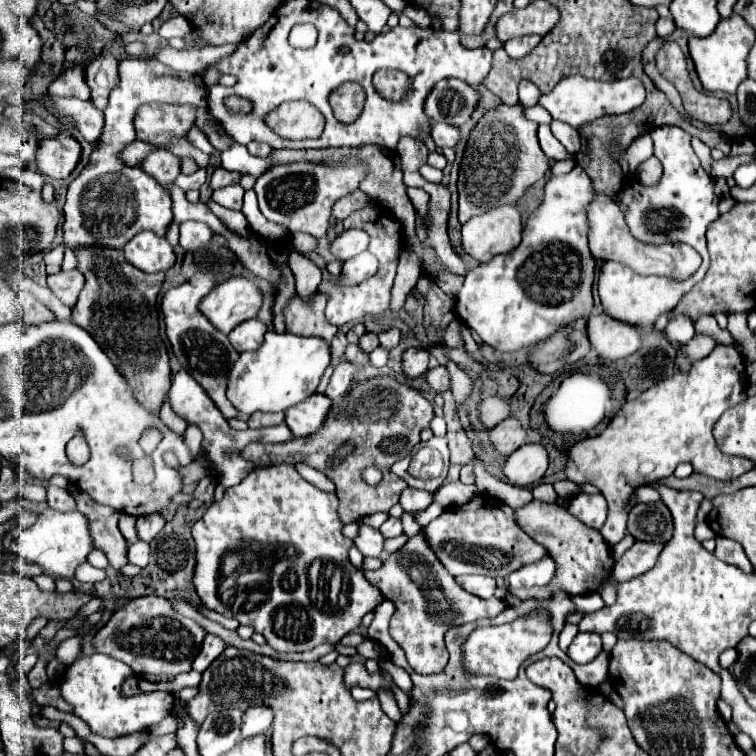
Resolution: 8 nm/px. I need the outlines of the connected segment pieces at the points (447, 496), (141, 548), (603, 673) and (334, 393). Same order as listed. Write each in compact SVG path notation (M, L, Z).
M451 482L451 484L443 484L437 492L435 492L435 500L441 502L443 506L451 508L451 506L459 506L459 504L467 504L475 494L479 494L477 486L467 486L461 482Z
M137 542L137 544L129 546L127 558L131 564L135 564L139 568L145 568L149 564L149 556L151 556L151 548L147 542Z
M601 652L593 662L589 664L575 664L575 662L567 662L573 672L577 672L577 680L583 686L591 686L595 688L597 684L601 684L603 680L607 680L607 666L609 666L609 654Z
M341 362L339 366L335 366L335 372L333 372L329 388L327 388L327 396L331 400L339 398L343 394L343 390L349 388L349 384L353 382L353 378L355 378L355 366L353 364Z

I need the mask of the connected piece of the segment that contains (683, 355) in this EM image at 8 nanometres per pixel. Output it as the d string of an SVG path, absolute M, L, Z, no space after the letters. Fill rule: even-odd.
M695 334L695 336L681 348L681 352L677 354L679 368L681 368L681 370L687 370L687 366L691 366L691 362L709 356L711 350L713 350L717 344L719 344L719 342L717 342L715 338L711 338L711 336Z

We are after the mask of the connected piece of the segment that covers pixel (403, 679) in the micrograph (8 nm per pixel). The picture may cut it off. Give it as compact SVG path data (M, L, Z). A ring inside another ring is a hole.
M385 658L379 660L379 668L385 670L385 672L393 678L393 682L395 682L395 684L405 692L405 694L411 694L411 686L413 686L413 684L411 684L409 674L407 674L403 668L391 664L391 660L385 660Z

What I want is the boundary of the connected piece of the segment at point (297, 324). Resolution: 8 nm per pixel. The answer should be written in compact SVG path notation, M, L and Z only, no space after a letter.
M317 294L313 306L307 306L297 296L285 306L285 318L287 318L287 330L295 334L321 336L325 340L331 340L339 332L339 328L329 324L323 316L323 296L321 294Z

